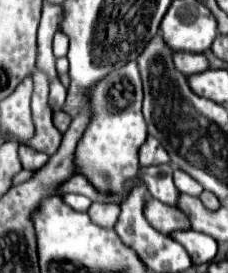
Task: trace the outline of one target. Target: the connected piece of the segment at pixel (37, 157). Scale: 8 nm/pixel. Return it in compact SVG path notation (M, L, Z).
M21 145L19 157L21 157L21 161L23 161L23 169L29 169L29 171L35 171L35 169L43 167L43 165L49 161L49 155L45 155L45 153L41 153L41 151L35 151L35 149L29 147L29 145Z

